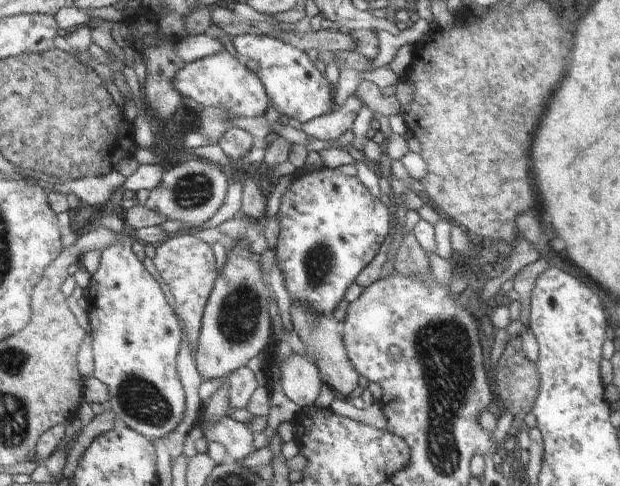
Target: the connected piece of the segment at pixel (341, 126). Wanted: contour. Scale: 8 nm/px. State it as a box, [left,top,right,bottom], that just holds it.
[301,94,363,141]

